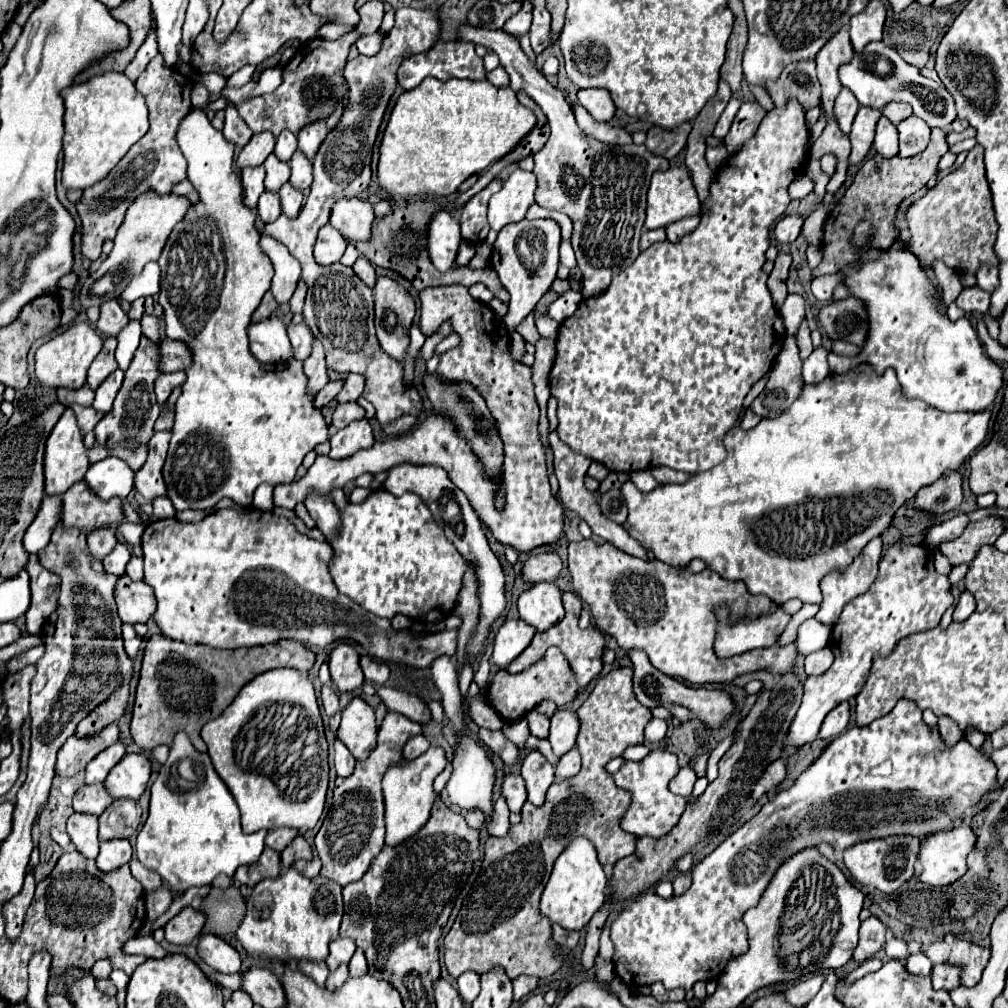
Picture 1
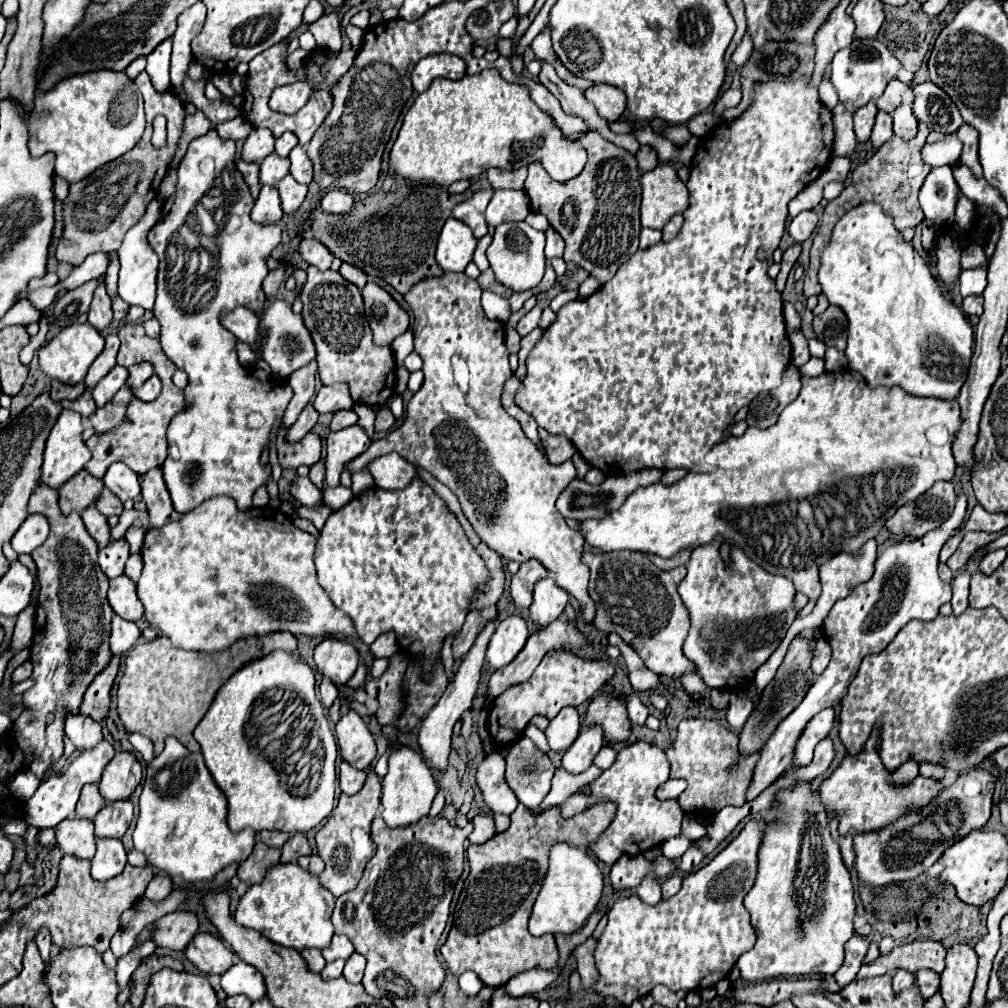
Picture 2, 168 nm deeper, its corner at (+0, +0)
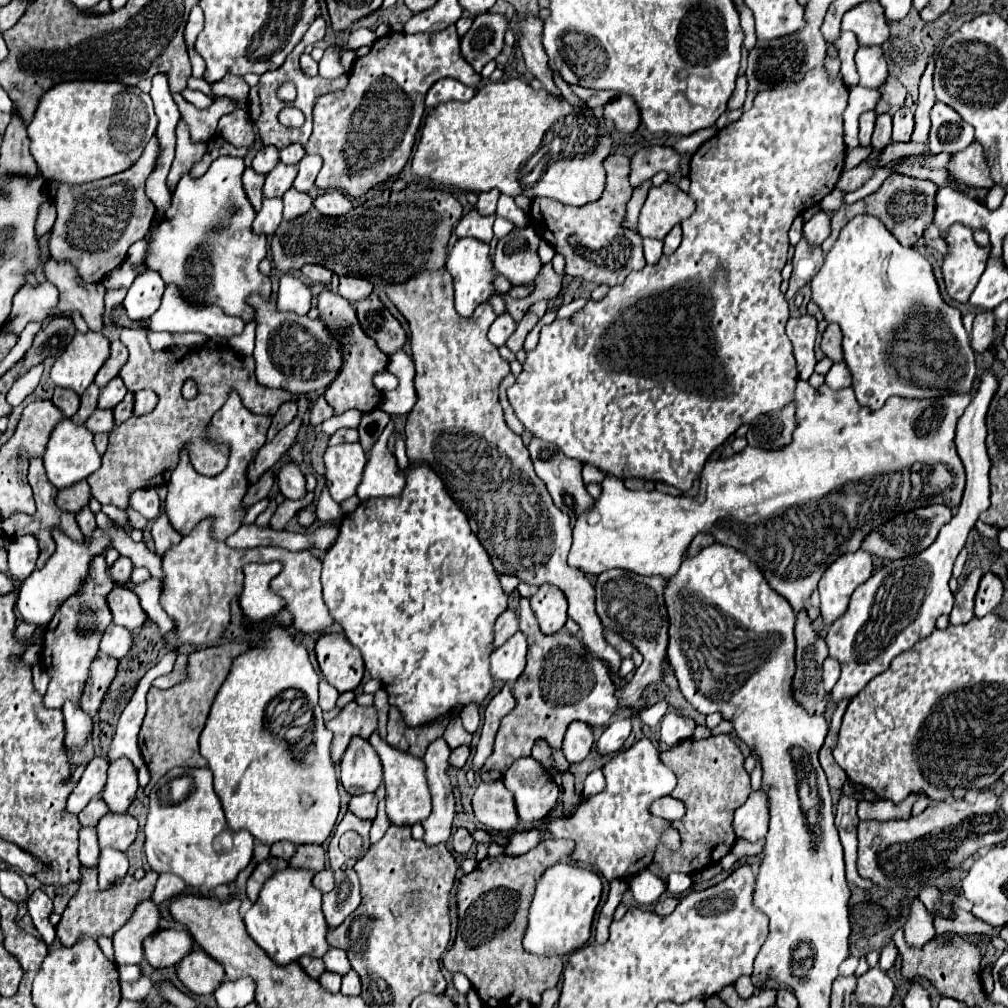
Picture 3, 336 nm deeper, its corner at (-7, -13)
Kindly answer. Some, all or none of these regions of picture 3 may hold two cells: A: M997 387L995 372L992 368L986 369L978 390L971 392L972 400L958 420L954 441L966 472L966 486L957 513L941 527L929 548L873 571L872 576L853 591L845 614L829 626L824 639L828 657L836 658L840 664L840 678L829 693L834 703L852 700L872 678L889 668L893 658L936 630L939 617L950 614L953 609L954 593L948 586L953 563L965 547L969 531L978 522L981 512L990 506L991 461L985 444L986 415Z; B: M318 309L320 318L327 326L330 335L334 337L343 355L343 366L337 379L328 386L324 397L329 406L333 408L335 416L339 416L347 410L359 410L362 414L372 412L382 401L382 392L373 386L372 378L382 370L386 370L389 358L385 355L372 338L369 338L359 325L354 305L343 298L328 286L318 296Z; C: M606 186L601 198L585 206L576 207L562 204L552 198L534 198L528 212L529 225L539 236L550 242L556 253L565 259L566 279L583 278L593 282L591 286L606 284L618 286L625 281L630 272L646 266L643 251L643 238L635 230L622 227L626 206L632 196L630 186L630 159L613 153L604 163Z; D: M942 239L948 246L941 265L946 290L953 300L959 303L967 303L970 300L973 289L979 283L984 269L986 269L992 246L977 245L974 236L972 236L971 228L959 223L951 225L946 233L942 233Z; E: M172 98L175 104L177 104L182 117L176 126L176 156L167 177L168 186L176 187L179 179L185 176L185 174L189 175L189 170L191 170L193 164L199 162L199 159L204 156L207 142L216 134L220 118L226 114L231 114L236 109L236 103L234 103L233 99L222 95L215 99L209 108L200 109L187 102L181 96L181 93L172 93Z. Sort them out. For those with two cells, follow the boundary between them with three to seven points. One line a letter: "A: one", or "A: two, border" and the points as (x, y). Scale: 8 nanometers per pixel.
A: one
B: one
C: one
D: one
E: two, border (182, 118), (188, 125), (190, 139), (195, 142), (204, 141), (206, 143)

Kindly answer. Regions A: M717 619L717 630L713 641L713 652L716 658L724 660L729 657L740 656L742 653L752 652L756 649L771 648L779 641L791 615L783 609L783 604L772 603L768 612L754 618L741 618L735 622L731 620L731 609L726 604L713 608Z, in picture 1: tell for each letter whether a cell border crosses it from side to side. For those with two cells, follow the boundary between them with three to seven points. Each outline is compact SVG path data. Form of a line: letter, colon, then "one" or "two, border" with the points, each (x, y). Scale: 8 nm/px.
A: one

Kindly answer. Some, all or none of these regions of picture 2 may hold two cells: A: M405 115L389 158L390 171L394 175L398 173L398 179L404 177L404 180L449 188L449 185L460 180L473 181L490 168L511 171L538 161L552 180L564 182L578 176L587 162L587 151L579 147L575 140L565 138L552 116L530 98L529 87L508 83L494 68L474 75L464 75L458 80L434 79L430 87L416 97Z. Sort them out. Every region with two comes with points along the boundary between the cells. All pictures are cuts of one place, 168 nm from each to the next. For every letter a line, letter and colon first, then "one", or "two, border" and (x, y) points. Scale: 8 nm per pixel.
A: one

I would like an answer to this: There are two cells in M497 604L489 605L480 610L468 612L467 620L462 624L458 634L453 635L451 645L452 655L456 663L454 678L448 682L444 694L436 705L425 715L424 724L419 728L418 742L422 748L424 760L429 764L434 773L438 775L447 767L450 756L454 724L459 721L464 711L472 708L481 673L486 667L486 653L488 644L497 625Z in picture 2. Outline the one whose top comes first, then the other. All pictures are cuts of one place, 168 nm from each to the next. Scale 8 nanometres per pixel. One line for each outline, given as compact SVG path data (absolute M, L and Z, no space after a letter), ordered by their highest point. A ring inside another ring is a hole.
M497 604L486 606L478 611L468 612L467 620L462 624L459 633L453 635L451 649L455 663L459 663L464 658L464 655L466 655L466 652L471 650L478 632L482 628L482 624L487 620L497 620L497 616Z
M487 620L482 624L482 628L478 632L471 650L468 650L464 658L459 663L456 663L454 678L448 682L444 694L440 697L436 705L430 709L430 712L425 715L424 724L419 728L418 742L422 748L421 754L423 754L424 760L428 762L429 767L432 768L436 775L447 767L454 724L456 721L459 721L464 711L468 711L473 706L472 701L475 698L476 689L478 689L478 683L481 680L481 673L485 671L482 665L486 667L488 644L490 639L492 639L494 631L496 631L497 622L498 620Z

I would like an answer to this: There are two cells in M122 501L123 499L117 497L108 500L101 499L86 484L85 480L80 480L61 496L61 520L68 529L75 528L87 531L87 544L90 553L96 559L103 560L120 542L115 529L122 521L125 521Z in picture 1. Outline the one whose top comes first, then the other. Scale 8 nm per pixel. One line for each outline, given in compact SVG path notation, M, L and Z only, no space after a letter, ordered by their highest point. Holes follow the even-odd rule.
M85 480L72 485L61 496L61 520L68 529L92 532L100 527L115 528L125 521L122 511L123 499L101 499Z
M100 527L92 532L87 532L90 553L99 560L103 560L106 555L109 555L118 542L120 539L115 528Z

